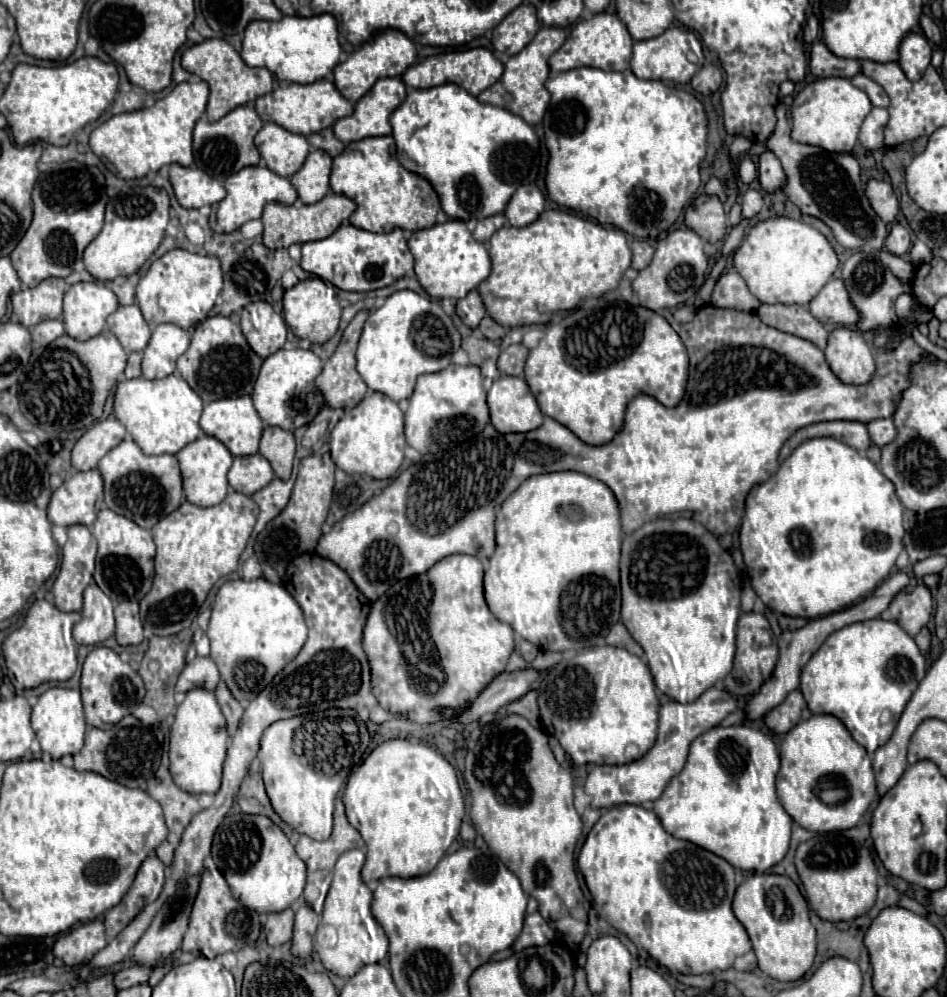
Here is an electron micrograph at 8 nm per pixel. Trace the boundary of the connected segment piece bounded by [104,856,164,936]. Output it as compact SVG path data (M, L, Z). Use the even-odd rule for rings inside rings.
M156 856L146 858L122 902L106 912L104 916L106 934L116 936L146 904L158 898L158 894L162 892L162 884L164 884L164 864Z

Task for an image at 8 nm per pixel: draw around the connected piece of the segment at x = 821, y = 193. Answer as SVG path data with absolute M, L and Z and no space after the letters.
M779 101L776 108L776 128L772 136L766 140L766 148L776 154L786 174L782 192L792 204L796 204L802 210L802 214L822 220L832 230L836 242L842 244L844 248L854 250L854 248L866 246L878 252L888 236L888 228L874 214L874 210L870 208L870 202L864 196L860 166L856 158L852 154L832 154L818 146L794 142L790 138L790 122L786 117L786 110Z

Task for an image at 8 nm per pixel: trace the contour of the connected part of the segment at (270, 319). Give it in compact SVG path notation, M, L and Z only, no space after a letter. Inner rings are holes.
M264 300L250 302L242 310L240 326L250 348L260 358L268 358L286 342L288 330L284 318L278 312L274 312L274 308Z

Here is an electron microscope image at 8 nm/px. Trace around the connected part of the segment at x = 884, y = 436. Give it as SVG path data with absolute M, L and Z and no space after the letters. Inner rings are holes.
M882 418L882 420L872 420L866 424L868 428L868 434L872 438L872 444L876 446L886 446L890 440L894 440L896 436L896 428L894 428L894 422L892 418Z

